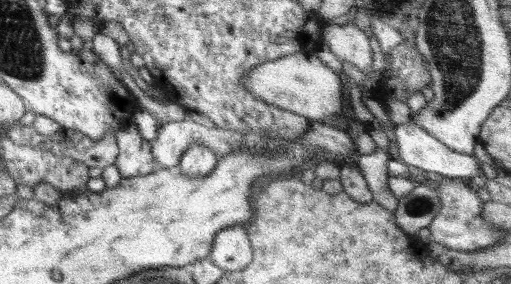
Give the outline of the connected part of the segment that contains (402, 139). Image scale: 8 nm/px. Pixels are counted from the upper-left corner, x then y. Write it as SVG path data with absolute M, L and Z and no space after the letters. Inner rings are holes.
M414 121L397 124L394 132L400 158L407 165L420 168L425 175L452 178L482 176L482 170L480 170L482 163L474 155L460 154L450 150L443 142L420 128Z

